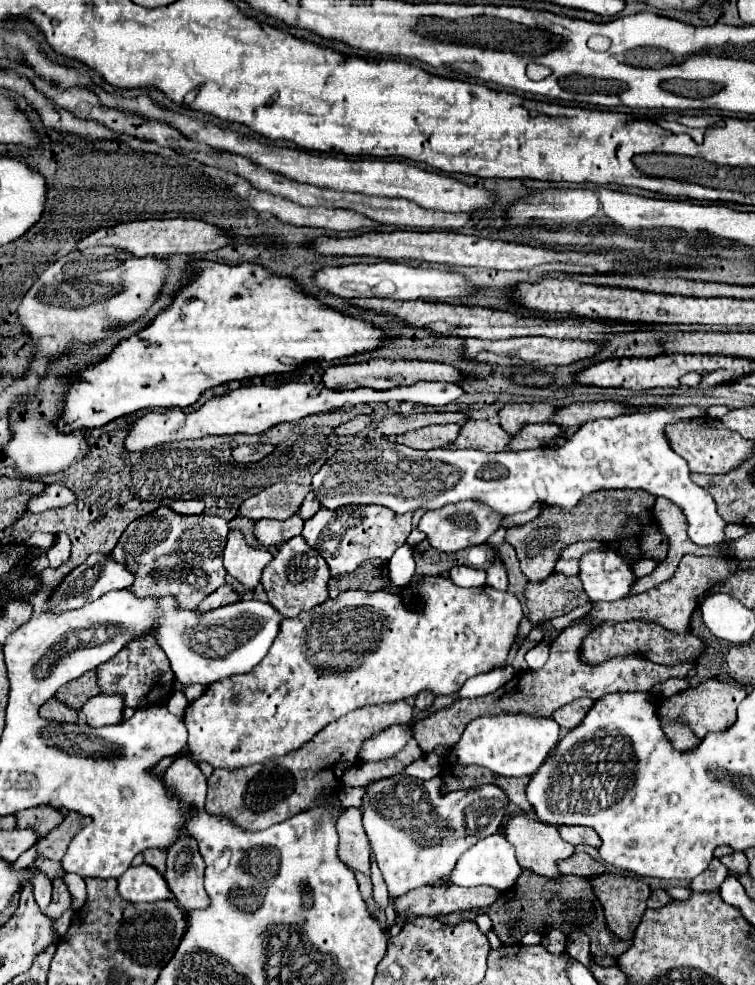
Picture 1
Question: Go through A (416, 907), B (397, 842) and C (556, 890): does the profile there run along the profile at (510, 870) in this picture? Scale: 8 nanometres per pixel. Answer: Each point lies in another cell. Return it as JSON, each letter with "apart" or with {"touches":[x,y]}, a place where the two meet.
{"A":{"touches":[474,886]},"B":{"touches":[465,851]},"C":{"touches":[514,882]}}

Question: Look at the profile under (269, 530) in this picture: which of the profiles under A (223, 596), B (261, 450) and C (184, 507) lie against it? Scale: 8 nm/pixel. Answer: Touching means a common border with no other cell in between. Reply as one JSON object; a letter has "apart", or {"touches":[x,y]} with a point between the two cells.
{"A":"apart","B":"apart","C":"apart"}

